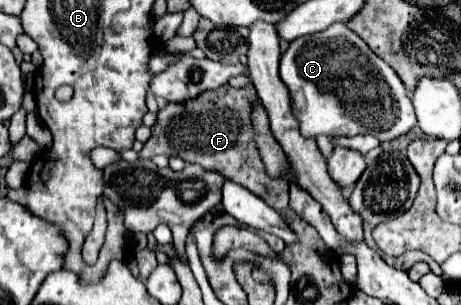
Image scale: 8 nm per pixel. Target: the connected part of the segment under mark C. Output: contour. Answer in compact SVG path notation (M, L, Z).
M344 22L290 42L282 54L280 78L290 90L290 106L304 138L316 138L318 134L332 138L372 134L386 142L416 126L414 106L398 74Z

